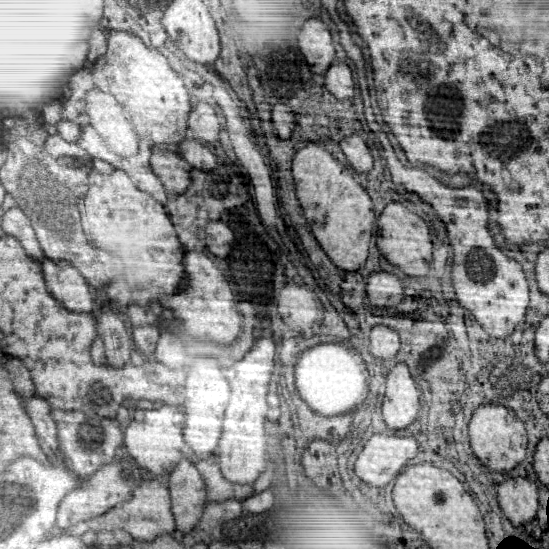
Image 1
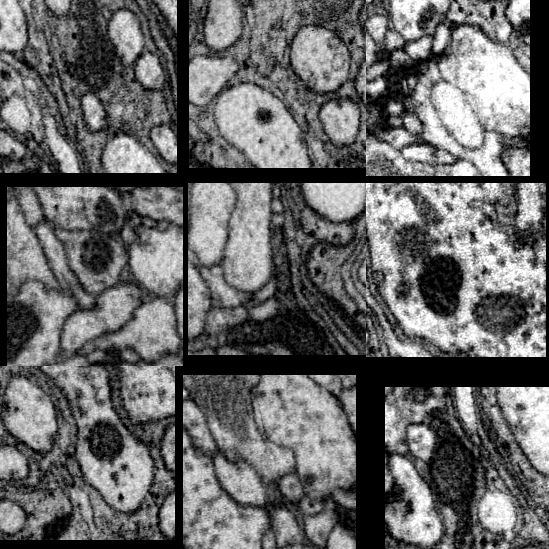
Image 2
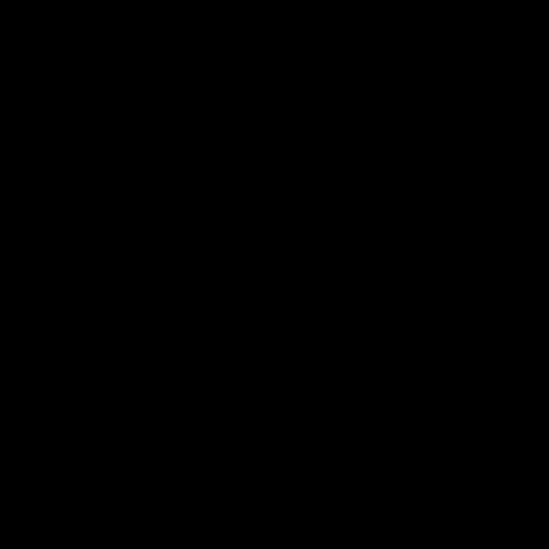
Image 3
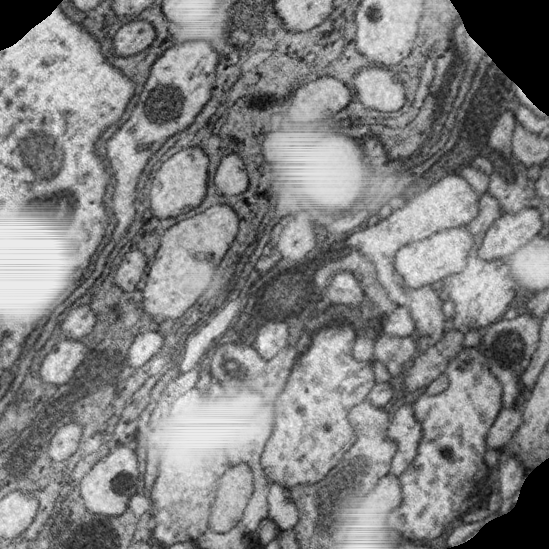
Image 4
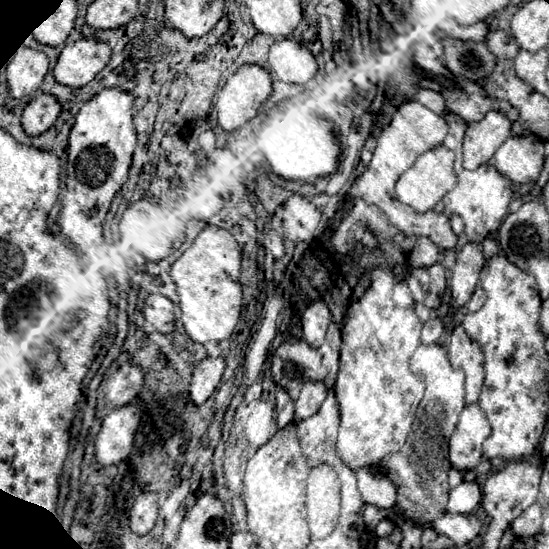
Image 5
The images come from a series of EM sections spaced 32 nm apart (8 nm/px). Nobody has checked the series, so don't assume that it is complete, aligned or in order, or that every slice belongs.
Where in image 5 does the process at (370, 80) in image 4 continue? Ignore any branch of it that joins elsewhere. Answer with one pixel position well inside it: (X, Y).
(289, 59)

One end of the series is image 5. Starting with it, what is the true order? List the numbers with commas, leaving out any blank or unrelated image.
5, 4, 2, 1

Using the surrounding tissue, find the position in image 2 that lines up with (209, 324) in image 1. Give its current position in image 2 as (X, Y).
(410, 527)

